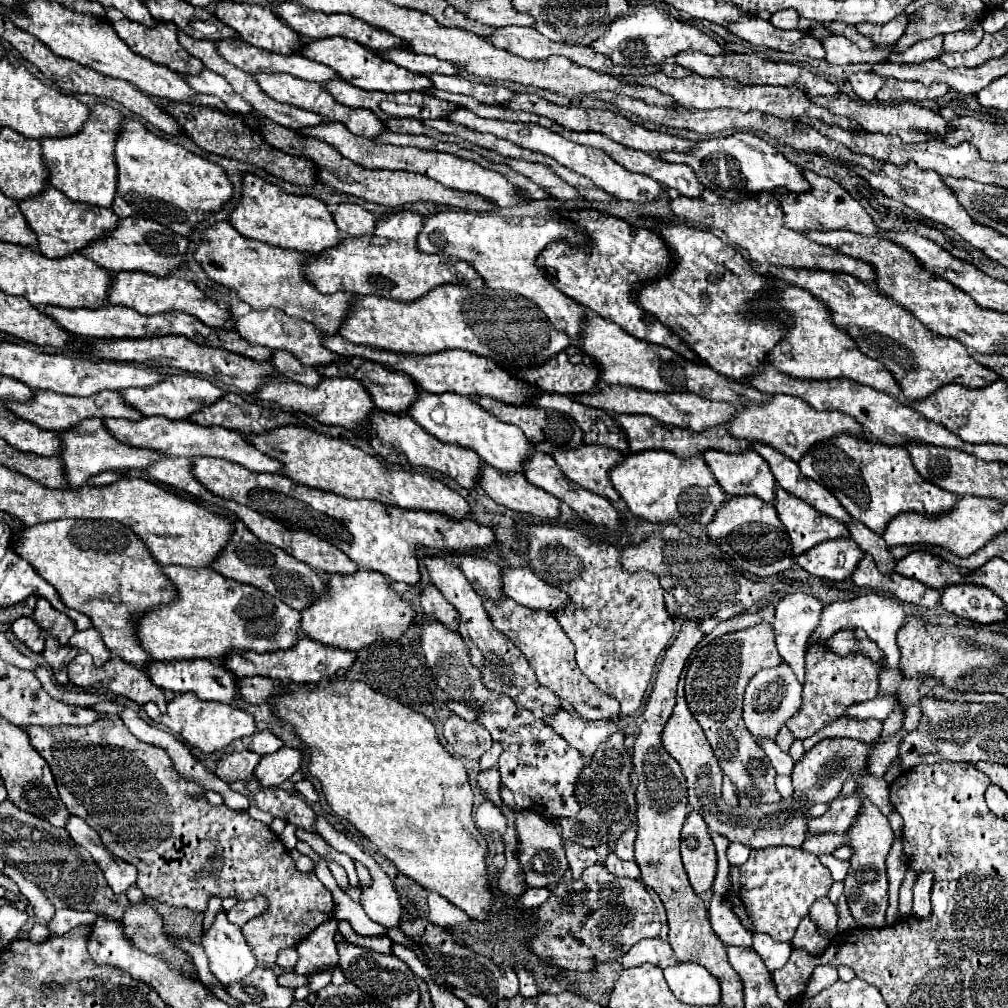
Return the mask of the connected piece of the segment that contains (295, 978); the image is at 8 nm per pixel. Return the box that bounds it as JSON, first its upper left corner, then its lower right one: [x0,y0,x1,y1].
[277,973,309,989]

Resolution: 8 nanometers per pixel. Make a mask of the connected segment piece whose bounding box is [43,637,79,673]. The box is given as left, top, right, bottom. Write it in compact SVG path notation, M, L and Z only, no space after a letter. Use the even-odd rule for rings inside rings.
M47 637L45 649L43 649L43 657L49 663L49 667L53 669L53 673L63 671L77 653L79 651L75 651L75 647L69 647L69 645L63 647L63 645L59 645L59 641L55 637Z

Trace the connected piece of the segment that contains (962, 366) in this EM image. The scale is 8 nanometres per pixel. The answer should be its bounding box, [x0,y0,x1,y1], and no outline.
[767,267,999,401]

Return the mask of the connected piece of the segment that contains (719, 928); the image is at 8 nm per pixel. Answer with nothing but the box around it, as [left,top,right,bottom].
[709,895,753,949]

